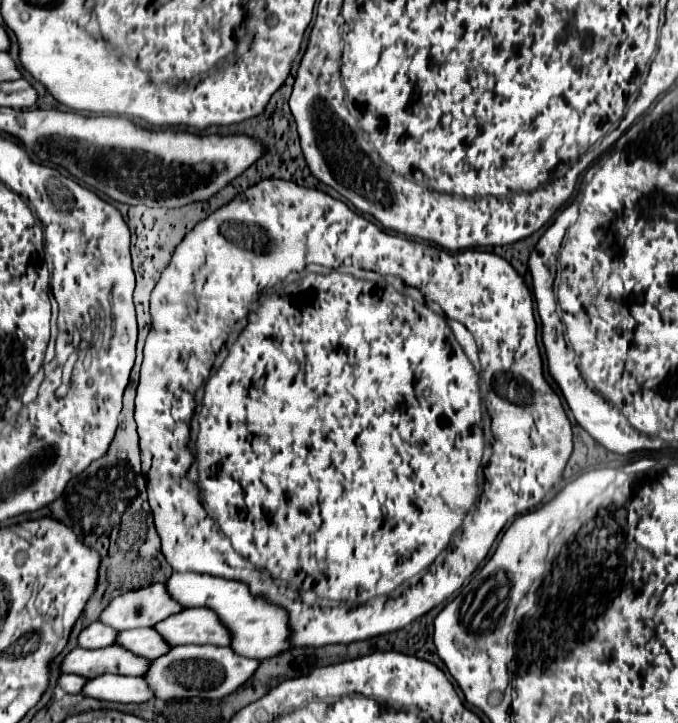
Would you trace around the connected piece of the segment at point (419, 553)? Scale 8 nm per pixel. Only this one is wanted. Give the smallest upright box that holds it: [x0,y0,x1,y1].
[135,179,573,648]

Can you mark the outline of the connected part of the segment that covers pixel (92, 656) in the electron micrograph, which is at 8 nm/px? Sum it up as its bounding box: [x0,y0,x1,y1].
[63,647,151,679]

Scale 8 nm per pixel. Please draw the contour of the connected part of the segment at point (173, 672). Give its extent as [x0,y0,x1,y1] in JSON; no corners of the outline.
[145,645,259,699]

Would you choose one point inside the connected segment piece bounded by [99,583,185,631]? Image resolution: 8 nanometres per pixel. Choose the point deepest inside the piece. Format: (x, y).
(146, 607)

